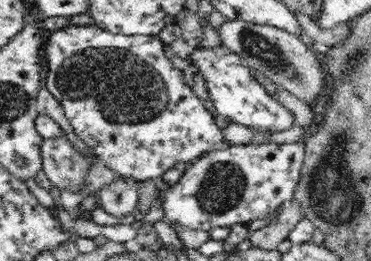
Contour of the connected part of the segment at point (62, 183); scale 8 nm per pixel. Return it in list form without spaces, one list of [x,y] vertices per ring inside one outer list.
[[[58,138],[58,140],[45,140],[42,144],[42,159],[44,159],[44,168],[48,179],[55,187],[60,190],[68,189],[74,193],[84,190],[85,186],[81,183],[88,179],[88,174],[91,170],[91,163],[83,159],[81,154],[77,153],[71,146],[67,138]]]

